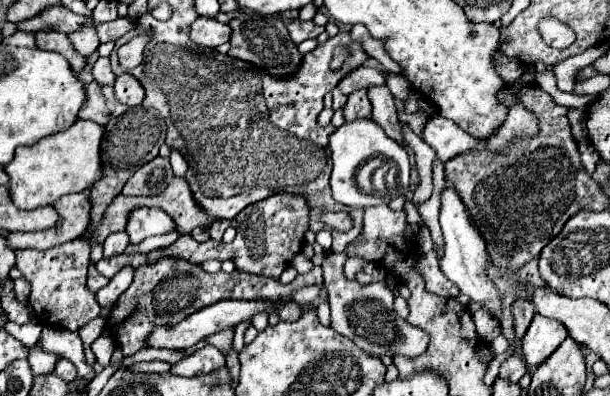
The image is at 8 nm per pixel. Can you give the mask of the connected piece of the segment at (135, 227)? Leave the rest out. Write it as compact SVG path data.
M137 208L131 212L127 222L127 234L131 238L131 244L139 244L147 236L167 234L173 230L173 218L169 218L169 214L165 214L159 208Z

